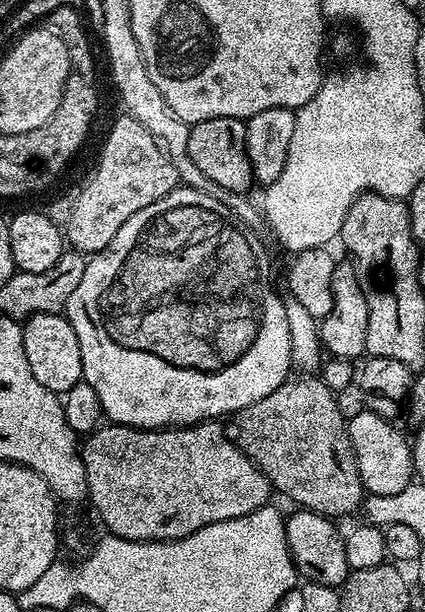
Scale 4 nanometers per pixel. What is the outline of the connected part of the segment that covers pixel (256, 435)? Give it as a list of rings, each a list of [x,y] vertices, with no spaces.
[[[312,374],[301,375],[301,380],[289,378],[285,380],[274,394],[266,394],[242,411],[231,417],[230,439],[266,474],[273,489],[280,492],[288,500],[293,500],[296,506],[309,512],[320,512],[329,518],[348,516],[351,512],[359,513],[366,499],[364,483],[358,474],[358,462],[348,437],[348,421],[342,410],[338,410],[336,393],[325,386],[323,379]]]

